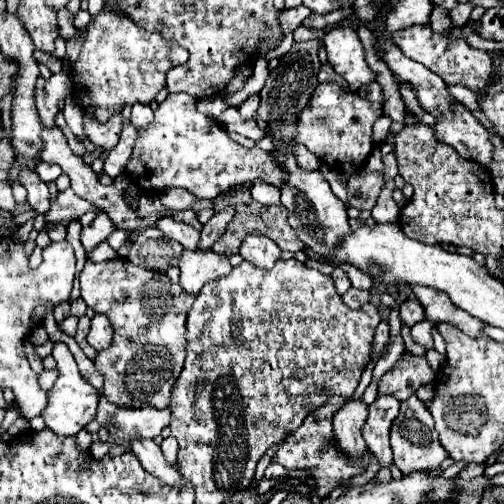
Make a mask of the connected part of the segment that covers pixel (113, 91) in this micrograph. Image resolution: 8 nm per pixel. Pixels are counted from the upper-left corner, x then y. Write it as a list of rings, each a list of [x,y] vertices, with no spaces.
[[[102,9],[86,27],[80,57],[72,65],[72,83],[76,95],[82,95],[80,105],[84,115],[96,119],[96,109],[104,109],[108,115],[120,111],[124,105],[148,105],[164,89],[168,69],[186,61],[188,51],[176,45],[176,41],[168,41],[160,33],[146,33],[132,19]]]

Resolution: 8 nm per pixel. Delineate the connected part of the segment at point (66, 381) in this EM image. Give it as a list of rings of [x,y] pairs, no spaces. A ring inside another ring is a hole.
[[[54,343],[54,351],[52,357],[58,363],[58,371],[60,377],[54,383],[54,387],[48,391],[48,405],[42,411],[42,419],[46,423],[48,429],[52,429],[56,435],[64,435],[64,437],[72,437],[76,435],[80,429],[84,429],[96,415],[96,405],[98,405],[98,391],[84,381],[84,377],[78,371],[78,365],[68,349],[68,345],[64,343]]]

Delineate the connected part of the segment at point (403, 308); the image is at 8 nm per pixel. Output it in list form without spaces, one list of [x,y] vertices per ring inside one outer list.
[[[408,299],[400,305],[400,317],[402,317],[402,323],[412,327],[424,319],[424,307],[416,299]]]

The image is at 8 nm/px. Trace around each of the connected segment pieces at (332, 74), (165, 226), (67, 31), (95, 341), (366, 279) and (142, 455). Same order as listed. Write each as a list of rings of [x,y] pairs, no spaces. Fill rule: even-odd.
[[[322,65],[322,67],[320,67],[320,71],[318,71],[318,81],[320,81],[320,83],[336,81],[336,83],[344,85],[344,89],[346,89],[346,91],[350,91],[350,89],[348,89],[348,83],[346,83],[346,81],[344,81],[344,79],[342,79],[342,77],[340,77],[340,75],[330,67],[330,65]]]
[[[162,217],[162,219],[158,219],[156,227],[158,227],[168,239],[178,241],[184,249],[196,249],[198,243],[200,243],[200,231],[196,231],[192,225],[178,223],[178,221],[170,219],[170,217]]]
[[[66,7],[58,9],[58,29],[60,29],[60,37],[66,41],[78,33],[74,27],[74,15]]]
[[[100,313],[94,315],[92,327],[90,327],[90,333],[86,339],[96,351],[102,351],[112,345],[112,325],[106,315],[100,315]]]
[[[344,265],[352,287],[360,287],[360,289],[370,289],[372,287],[372,277],[368,273],[362,273],[360,269],[352,269],[350,265]]]
[[[150,439],[132,441],[132,453],[138,457],[142,467],[148,473],[152,473],[154,477],[160,477],[160,481],[164,481],[168,485],[174,485],[176,481],[182,479],[180,471],[164,459],[162,449],[154,441],[150,441]]]

